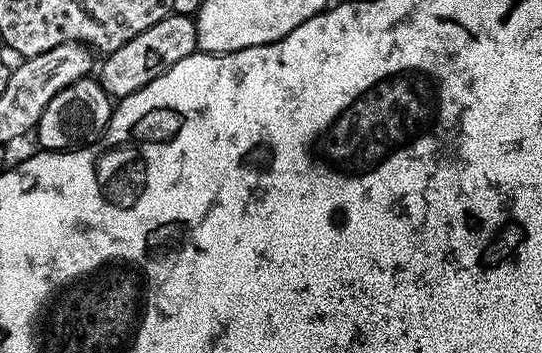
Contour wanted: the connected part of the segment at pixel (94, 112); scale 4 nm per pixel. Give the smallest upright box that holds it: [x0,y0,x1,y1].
[33,76,113,150]

